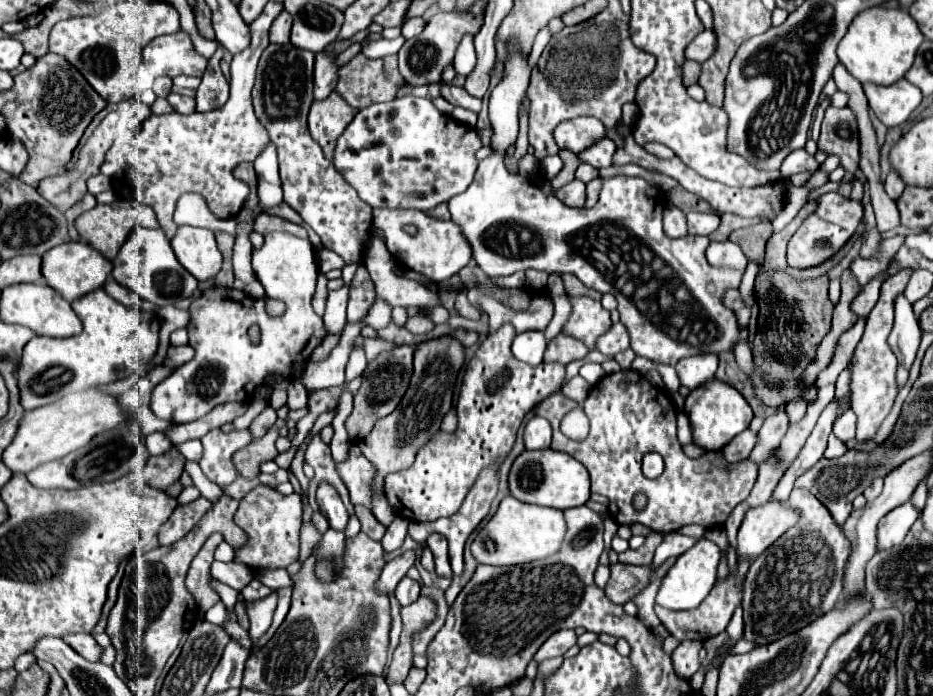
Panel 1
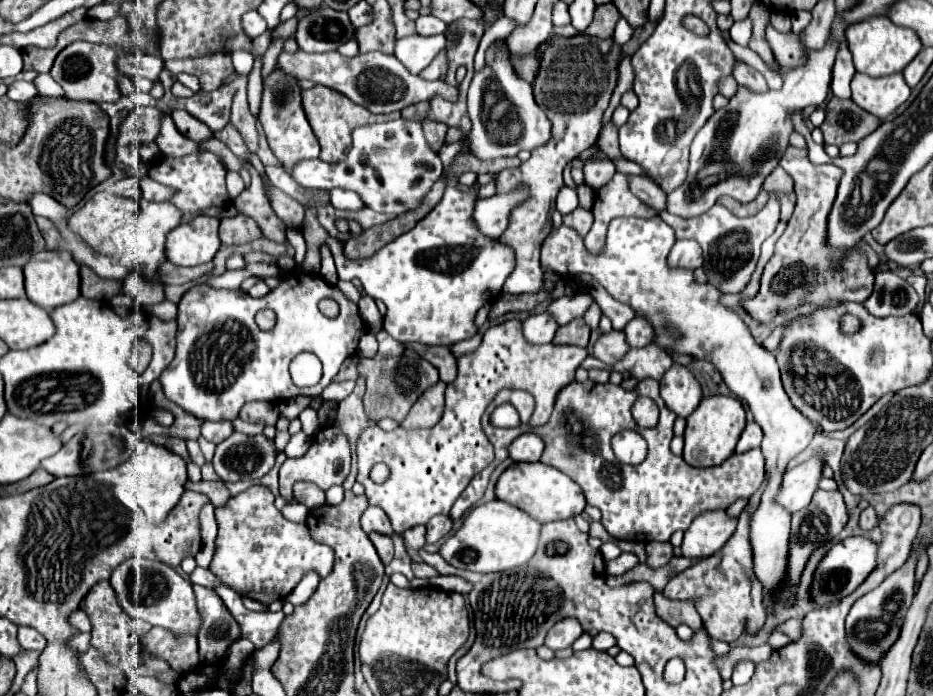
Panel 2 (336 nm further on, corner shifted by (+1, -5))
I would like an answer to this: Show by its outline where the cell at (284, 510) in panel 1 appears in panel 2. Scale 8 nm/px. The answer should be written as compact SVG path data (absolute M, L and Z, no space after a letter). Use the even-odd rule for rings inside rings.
M256 484L232 496L216 510L216 520L218 536L210 570L240 596L248 596L268 606L274 600L284 600L310 570L322 578L332 572L332 548L312 540L308 526L286 520L274 506L274 494L266 486Z

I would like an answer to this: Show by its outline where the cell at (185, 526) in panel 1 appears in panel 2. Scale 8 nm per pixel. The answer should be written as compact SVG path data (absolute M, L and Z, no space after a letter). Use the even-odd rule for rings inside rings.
M184 492L184 500L168 514L168 520L152 532L152 546L160 562L170 568L182 564L184 558L196 556L202 548L200 512L208 504L208 496L198 492Z

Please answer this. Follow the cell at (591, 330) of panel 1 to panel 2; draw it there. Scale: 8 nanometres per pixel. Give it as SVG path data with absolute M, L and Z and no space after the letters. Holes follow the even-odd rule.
M620 330L600 334L600 338L594 342L594 356L608 366L618 362L628 350L630 348L626 344L626 336Z

